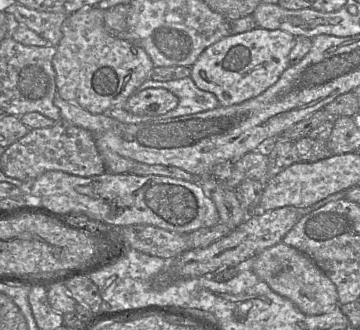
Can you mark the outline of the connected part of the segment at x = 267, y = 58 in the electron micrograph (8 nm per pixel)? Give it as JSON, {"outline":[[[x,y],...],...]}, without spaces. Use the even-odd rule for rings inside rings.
{"outline":[[[255,28],[229,35],[207,47],[191,66],[190,77],[195,85],[213,93],[220,106],[240,104],[255,98],[273,86],[290,66],[289,55],[295,36],[282,30]]]}

